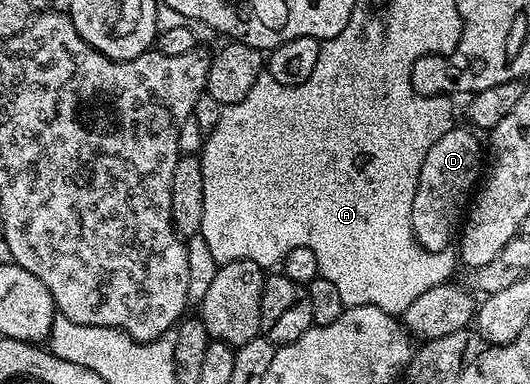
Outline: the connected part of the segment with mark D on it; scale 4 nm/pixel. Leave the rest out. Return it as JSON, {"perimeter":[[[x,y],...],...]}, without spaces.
{"perimeter":[[[464,125],[456,126],[442,129],[439,140],[431,144],[427,160],[423,160],[423,168],[417,177],[417,191],[411,208],[411,224],[418,244],[434,252],[450,249],[449,241],[452,238],[454,241],[483,174],[481,142],[476,138],[478,135]]]}

